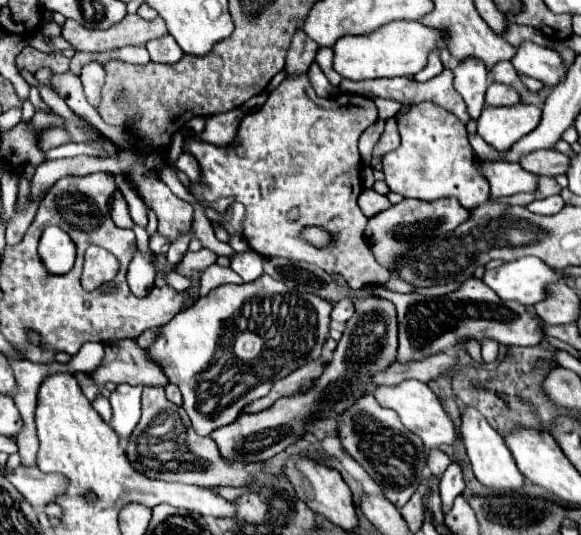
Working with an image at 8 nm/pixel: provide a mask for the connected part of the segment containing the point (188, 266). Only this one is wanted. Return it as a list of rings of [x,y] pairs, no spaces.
[[[201,249],[197,253],[187,251],[183,255],[183,259],[176,265],[175,271],[183,274],[191,280],[191,287],[187,289],[189,299],[197,299],[199,297],[199,278],[202,271],[215,263],[217,255],[209,249]]]

